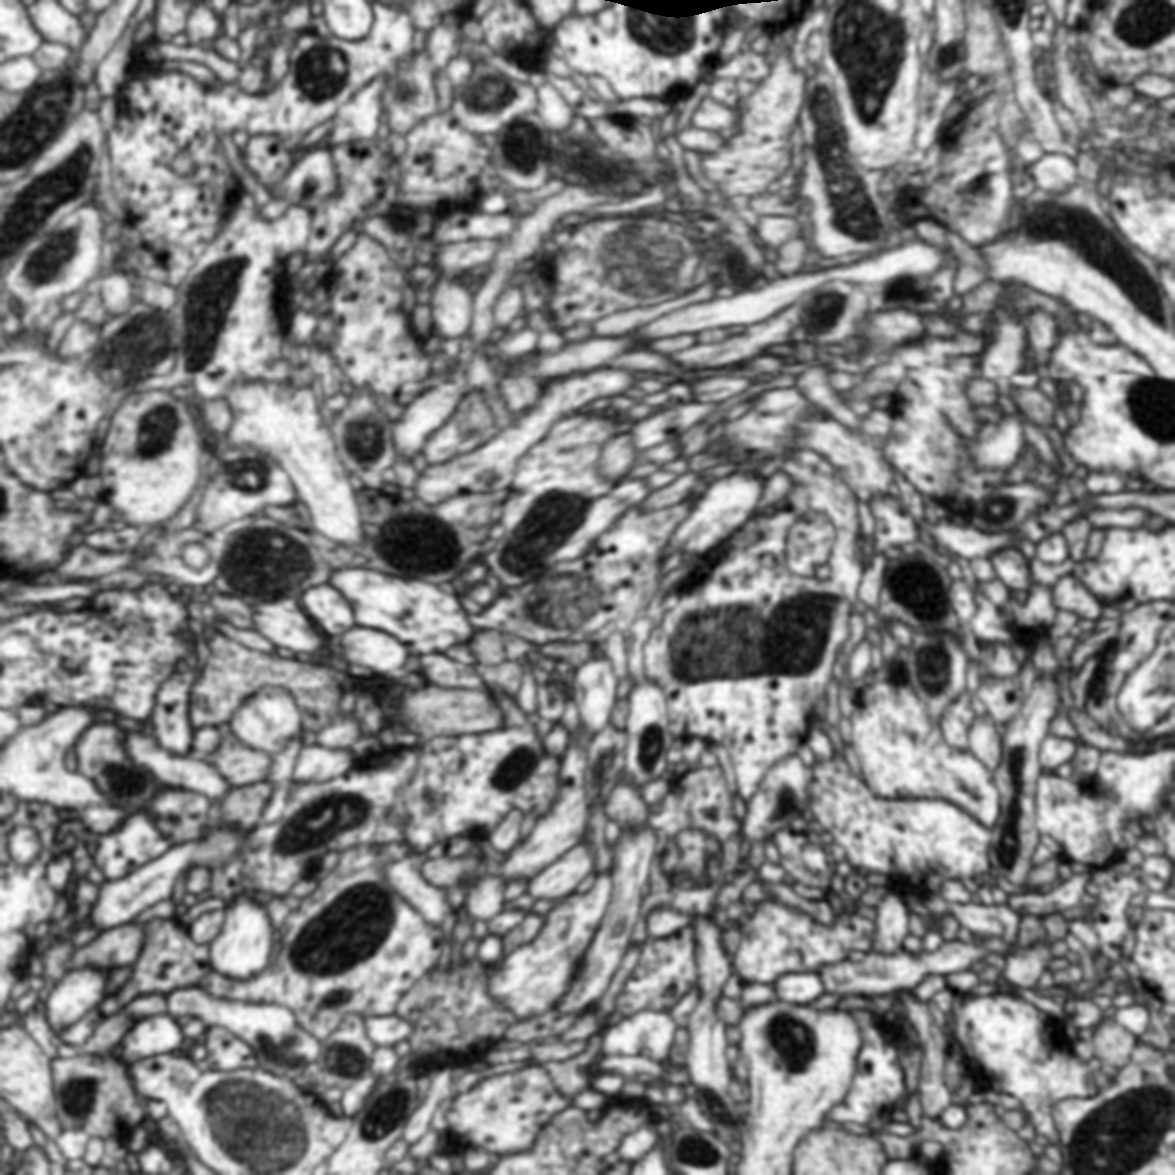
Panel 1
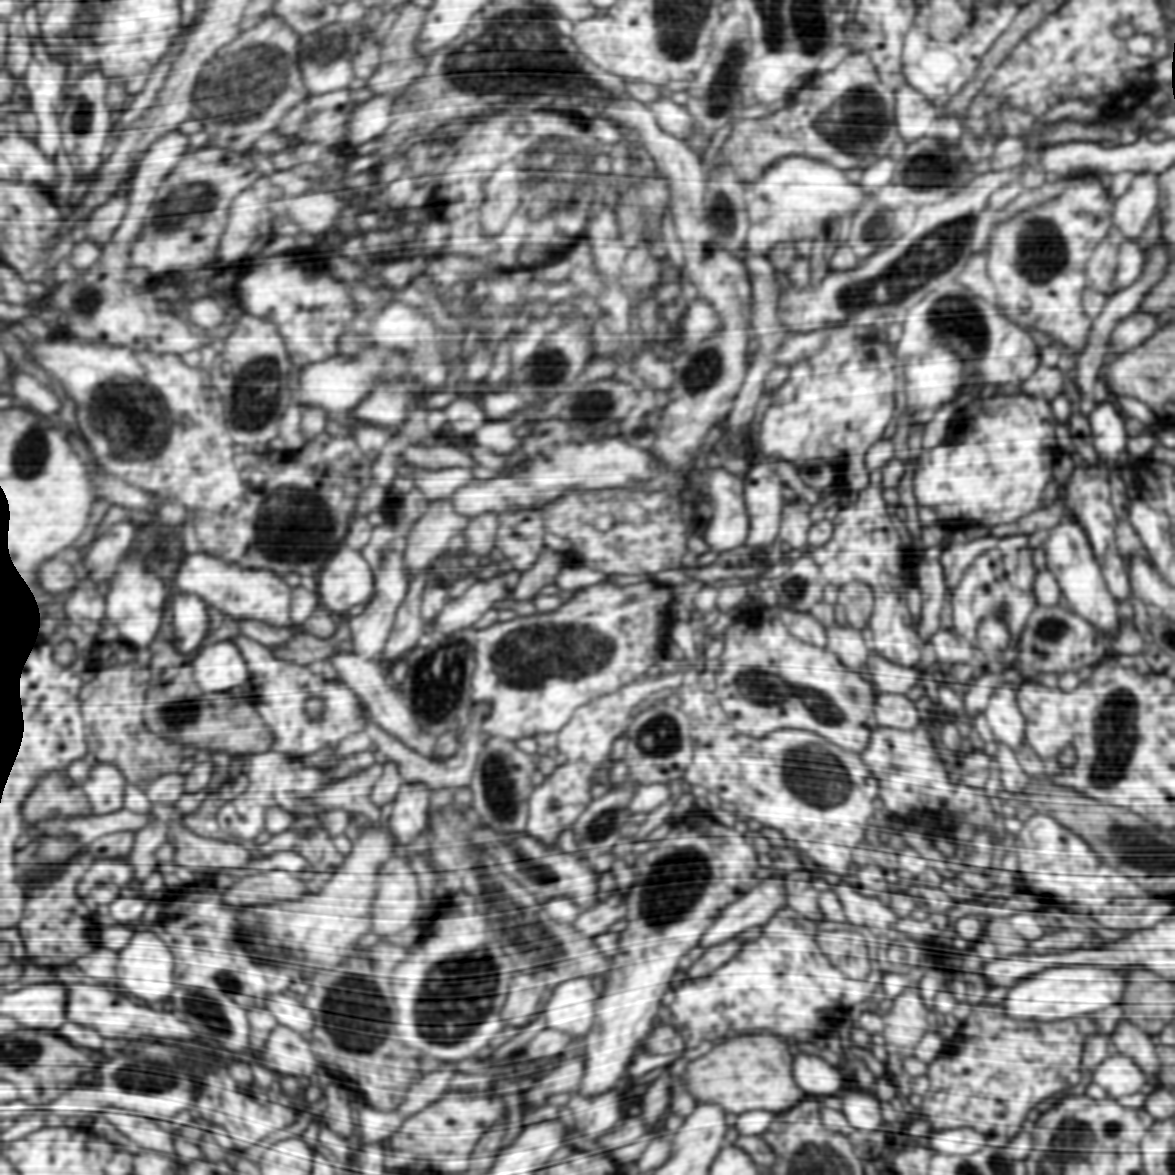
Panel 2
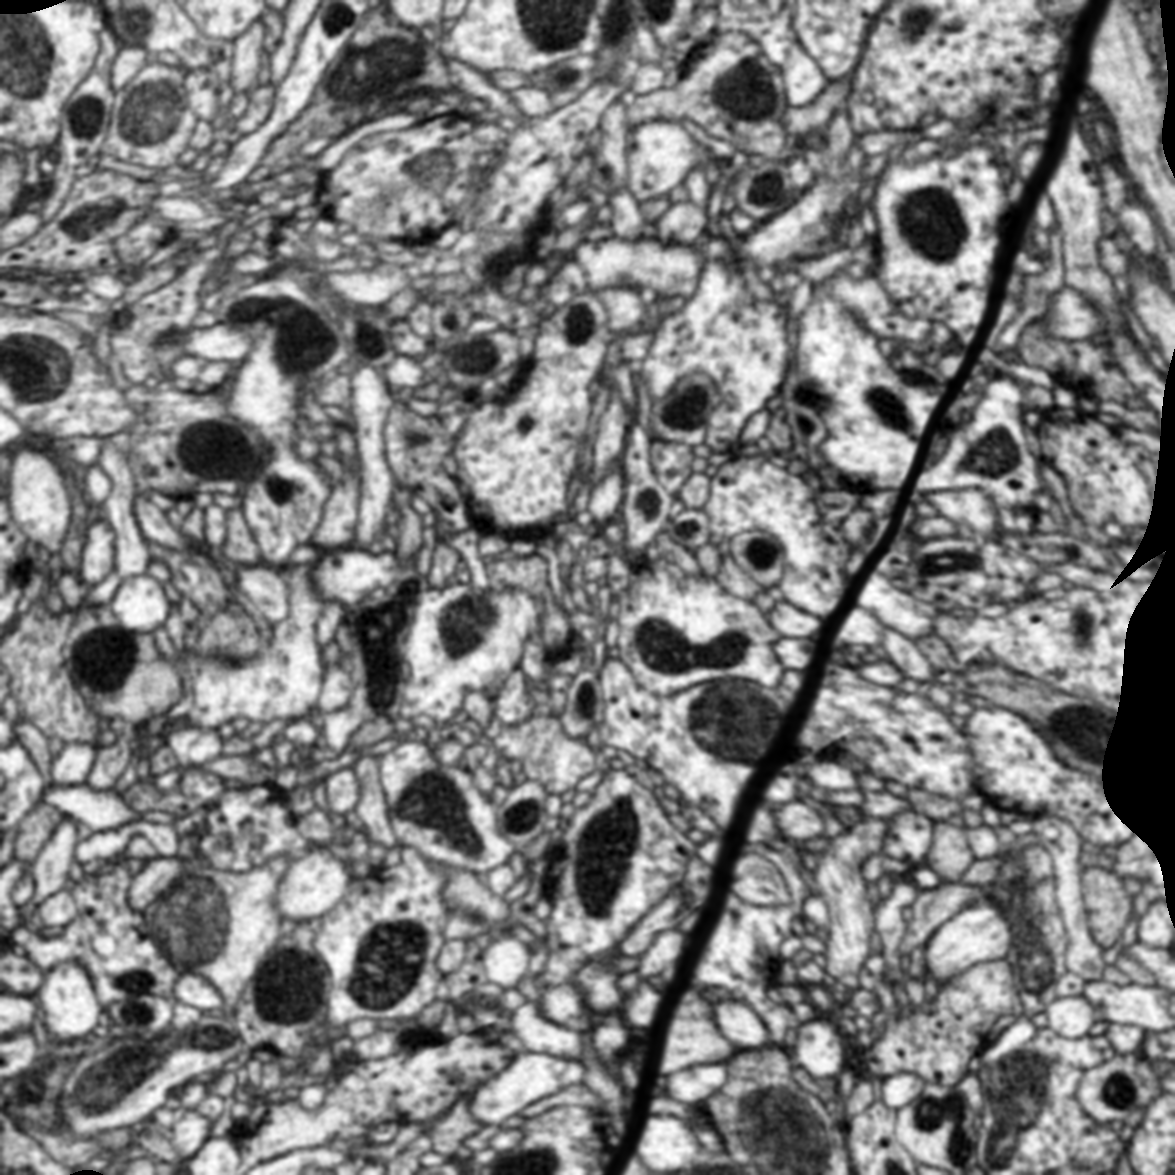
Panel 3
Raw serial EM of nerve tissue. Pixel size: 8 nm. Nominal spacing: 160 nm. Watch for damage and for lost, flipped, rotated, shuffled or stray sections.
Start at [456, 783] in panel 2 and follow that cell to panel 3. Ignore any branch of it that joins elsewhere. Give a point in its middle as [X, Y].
[373, 807]

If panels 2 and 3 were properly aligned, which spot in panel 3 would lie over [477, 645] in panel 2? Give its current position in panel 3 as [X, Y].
[418, 604]

